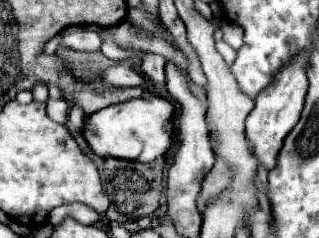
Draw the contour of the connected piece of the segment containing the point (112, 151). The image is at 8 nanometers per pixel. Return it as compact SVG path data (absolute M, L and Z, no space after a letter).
M159 96L107 106L91 114L89 118L85 118L85 124L83 124L83 136L89 148L97 156L101 158L111 156L111 158L137 160L137 162L153 162L155 158L163 156L171 146L171 132L173 132L173 106L171 102Z

